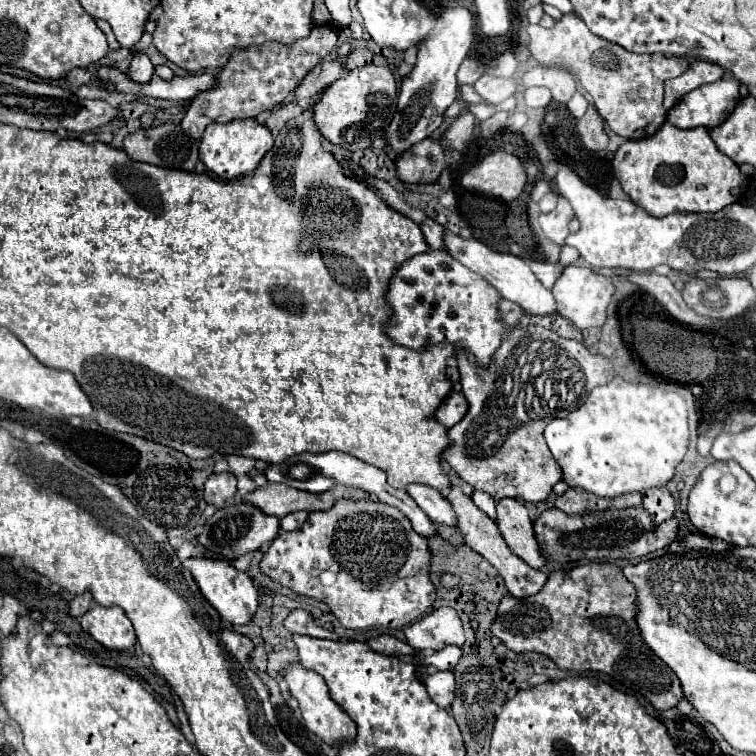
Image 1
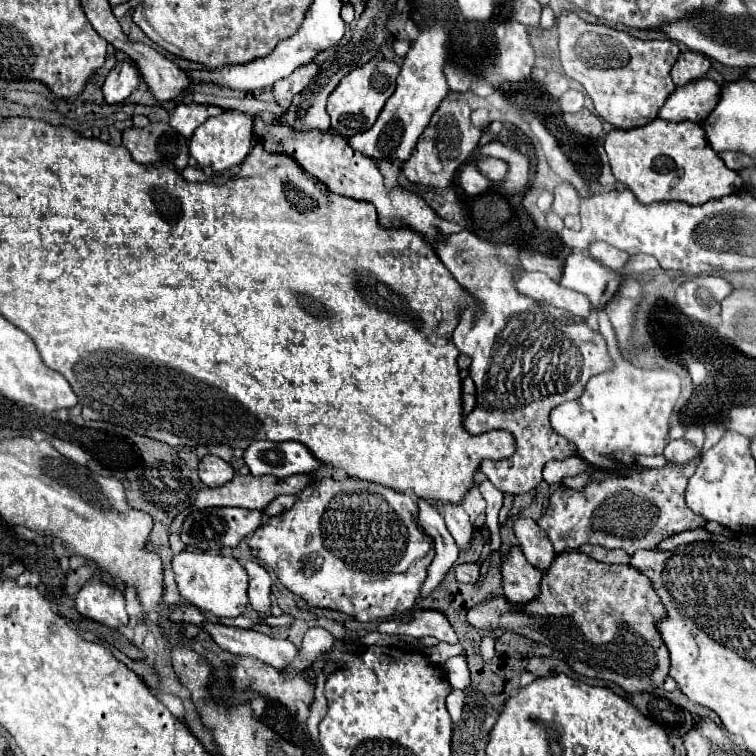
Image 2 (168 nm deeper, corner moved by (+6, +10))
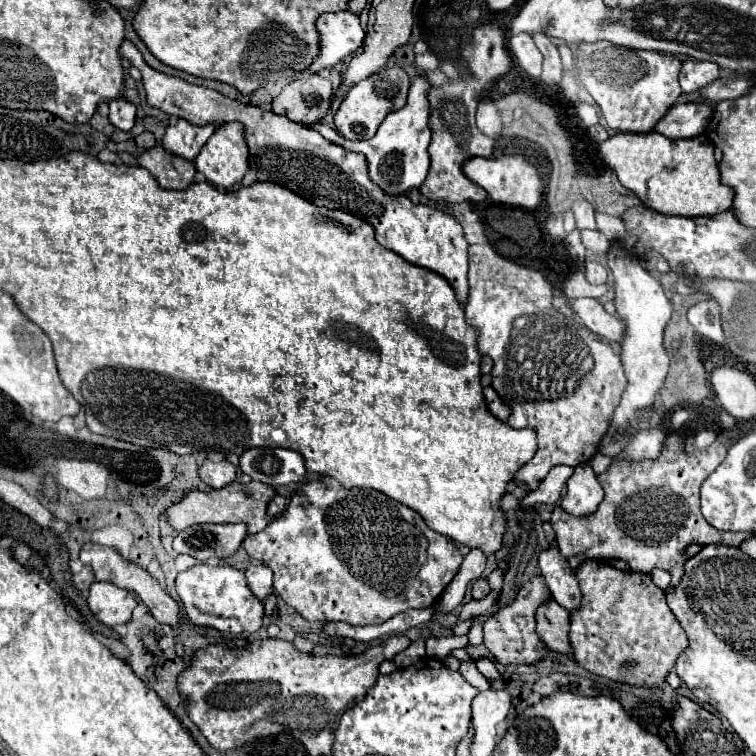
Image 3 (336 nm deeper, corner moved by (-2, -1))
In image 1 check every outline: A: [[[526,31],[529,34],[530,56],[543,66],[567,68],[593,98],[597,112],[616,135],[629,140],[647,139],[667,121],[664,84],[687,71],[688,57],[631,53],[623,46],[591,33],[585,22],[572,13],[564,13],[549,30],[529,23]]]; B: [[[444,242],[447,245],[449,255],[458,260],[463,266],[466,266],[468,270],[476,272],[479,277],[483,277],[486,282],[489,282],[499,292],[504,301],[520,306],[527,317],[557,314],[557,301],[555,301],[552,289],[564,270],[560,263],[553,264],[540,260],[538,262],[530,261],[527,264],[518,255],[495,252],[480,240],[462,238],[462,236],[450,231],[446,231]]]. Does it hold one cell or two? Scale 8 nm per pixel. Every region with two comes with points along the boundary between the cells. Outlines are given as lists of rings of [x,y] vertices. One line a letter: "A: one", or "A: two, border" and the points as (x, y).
A: one
B: two, border (529, 263), (530, 269), (545, 286), (551, 289)

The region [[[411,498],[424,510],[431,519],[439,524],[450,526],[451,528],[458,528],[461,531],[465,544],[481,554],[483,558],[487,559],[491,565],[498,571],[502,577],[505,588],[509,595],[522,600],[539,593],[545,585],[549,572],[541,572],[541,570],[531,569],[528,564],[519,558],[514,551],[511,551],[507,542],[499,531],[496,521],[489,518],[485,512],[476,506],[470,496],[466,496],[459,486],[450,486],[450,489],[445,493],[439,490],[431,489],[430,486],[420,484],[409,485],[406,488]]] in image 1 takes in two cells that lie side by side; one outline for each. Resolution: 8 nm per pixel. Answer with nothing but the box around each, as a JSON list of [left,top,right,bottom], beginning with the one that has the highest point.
[[406,484,458,528],[446,485,550,600]]

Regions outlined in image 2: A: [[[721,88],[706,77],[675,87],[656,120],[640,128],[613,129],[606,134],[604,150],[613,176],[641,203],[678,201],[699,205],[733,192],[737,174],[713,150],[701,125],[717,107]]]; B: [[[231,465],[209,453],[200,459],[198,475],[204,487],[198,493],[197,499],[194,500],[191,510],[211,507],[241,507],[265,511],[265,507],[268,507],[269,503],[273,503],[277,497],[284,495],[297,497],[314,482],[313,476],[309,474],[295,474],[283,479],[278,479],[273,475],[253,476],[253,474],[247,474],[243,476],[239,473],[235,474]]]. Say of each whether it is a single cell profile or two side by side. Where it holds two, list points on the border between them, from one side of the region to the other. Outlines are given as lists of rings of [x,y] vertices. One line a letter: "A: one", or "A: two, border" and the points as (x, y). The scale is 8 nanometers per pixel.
A: two, border (658, 117), (670, 121), (689, 119), (700, 124)
B: two, border (235, 474), (228, 481), (220, 485), (204, 487)

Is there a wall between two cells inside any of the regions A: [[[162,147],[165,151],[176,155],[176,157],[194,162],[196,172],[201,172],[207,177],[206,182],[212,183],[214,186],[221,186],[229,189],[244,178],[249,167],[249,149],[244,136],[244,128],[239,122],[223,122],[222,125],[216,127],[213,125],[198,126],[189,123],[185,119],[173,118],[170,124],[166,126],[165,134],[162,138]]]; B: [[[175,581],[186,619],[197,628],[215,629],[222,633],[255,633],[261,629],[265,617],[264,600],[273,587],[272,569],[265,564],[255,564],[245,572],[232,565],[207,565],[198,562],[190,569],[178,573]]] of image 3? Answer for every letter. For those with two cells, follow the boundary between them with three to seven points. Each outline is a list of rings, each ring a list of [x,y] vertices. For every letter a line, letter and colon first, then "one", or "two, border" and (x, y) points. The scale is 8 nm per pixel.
A: two, border (217, 127), (202, 145), (194, 157), (194, 161)
B: two, border (245, 572), (248, 586), (256, 596), (263, 600)

